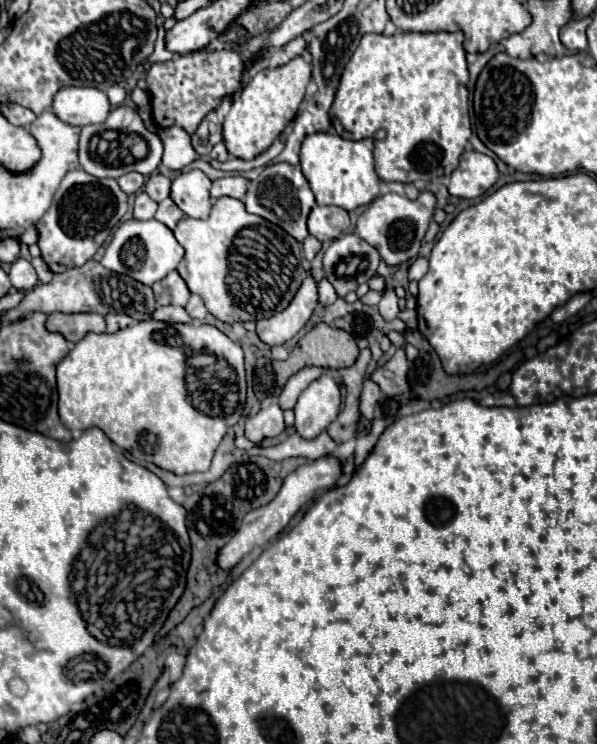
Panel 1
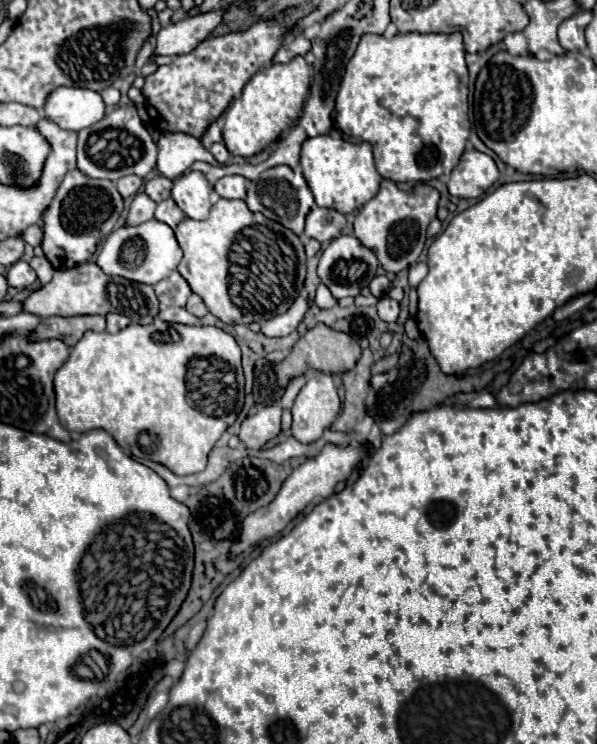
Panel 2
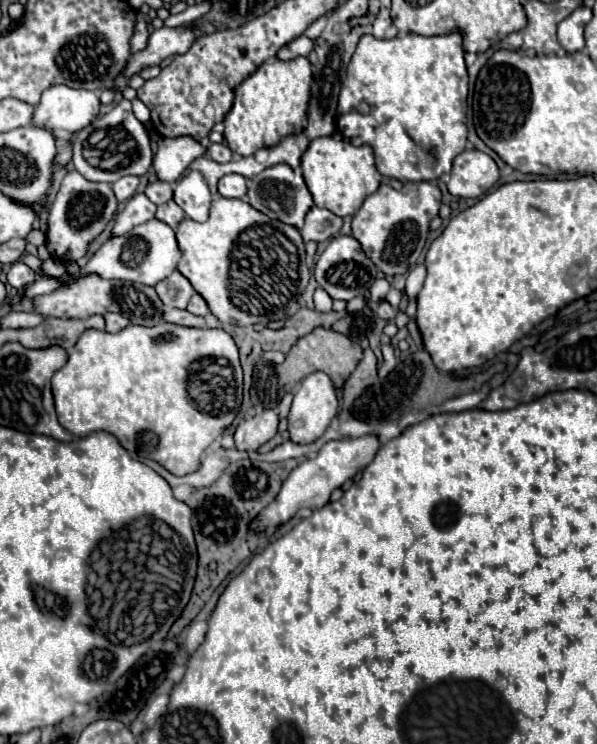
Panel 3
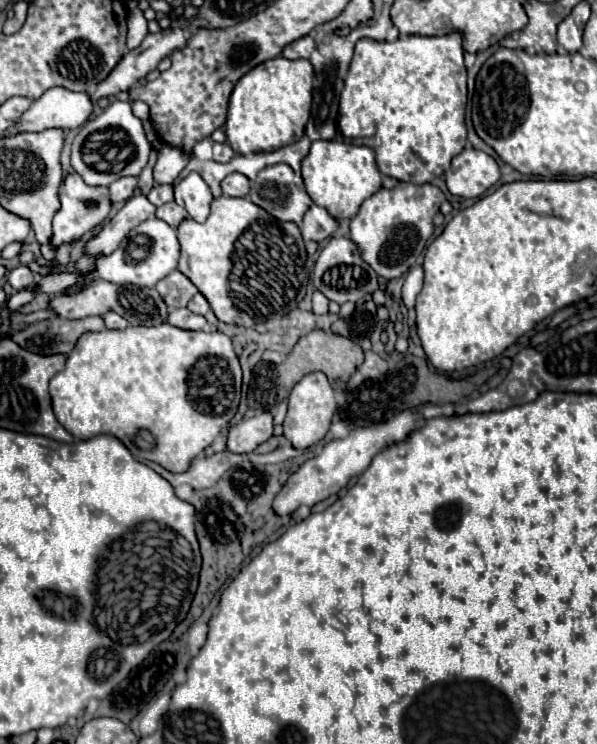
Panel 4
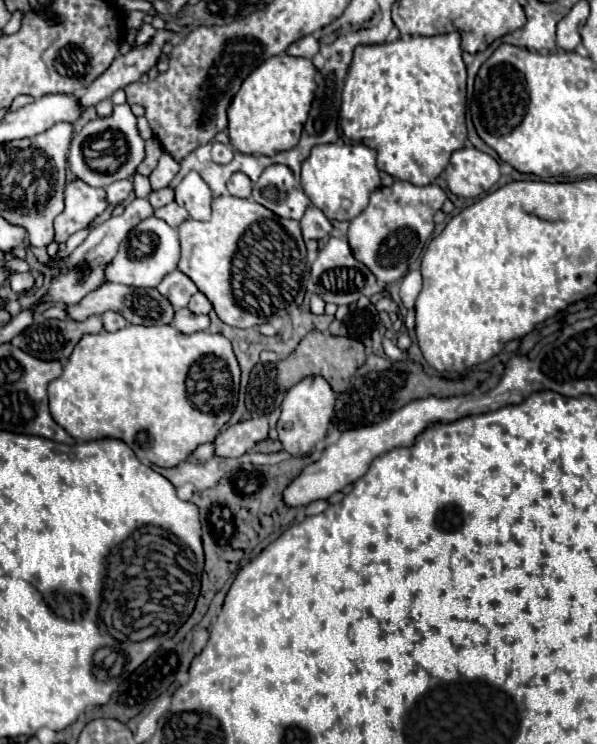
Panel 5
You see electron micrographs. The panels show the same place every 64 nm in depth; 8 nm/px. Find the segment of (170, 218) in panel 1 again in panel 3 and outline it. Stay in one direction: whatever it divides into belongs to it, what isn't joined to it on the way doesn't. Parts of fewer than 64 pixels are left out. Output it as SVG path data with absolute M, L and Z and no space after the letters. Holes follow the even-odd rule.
M170 200L170 202L162 204L162 206L158 206L156 218L162 220L162 222L166 222L170 228L176 228L180 224L180 220L184 218L184 210L174 200Z

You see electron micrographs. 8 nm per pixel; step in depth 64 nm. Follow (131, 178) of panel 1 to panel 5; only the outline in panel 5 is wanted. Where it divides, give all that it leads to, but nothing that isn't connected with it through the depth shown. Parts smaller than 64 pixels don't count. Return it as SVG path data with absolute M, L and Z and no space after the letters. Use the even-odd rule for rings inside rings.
M126 178L126 180L118 180L118 182L112 182L110 186L106 186L106 198L110 204L122 204L126 202L128 198L132 198L132 180Z

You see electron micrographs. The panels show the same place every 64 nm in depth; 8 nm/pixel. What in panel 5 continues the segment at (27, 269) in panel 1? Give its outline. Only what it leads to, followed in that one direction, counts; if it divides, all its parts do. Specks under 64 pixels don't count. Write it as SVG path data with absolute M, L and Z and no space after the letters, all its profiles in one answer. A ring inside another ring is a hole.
M14 272L14 274L10 276L10 286L12 286L12 290L18 292L18 294L30 290L32 284L34 284L34 276L32 276L30 272Z

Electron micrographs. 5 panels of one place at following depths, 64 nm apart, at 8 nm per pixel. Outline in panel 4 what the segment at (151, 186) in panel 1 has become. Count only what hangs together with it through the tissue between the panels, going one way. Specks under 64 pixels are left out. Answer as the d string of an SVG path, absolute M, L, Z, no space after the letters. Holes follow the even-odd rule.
M158 184L158 186L154 186L154 188L148 192L148 200L150 200L154 206L162 206L162 204L174 200L172 186L170 186L170 184Z

